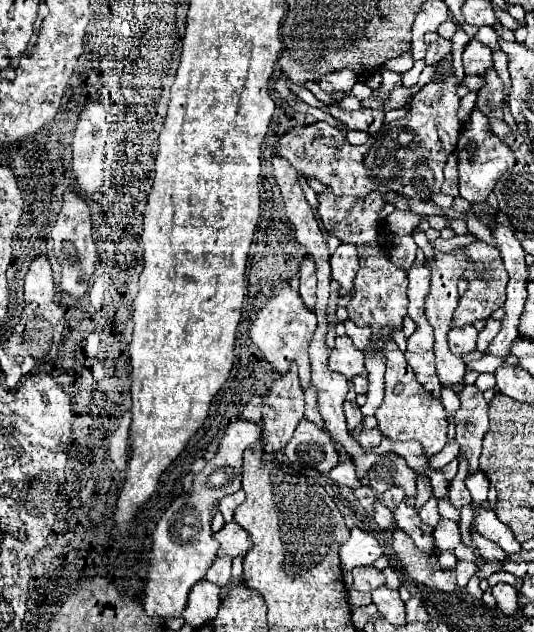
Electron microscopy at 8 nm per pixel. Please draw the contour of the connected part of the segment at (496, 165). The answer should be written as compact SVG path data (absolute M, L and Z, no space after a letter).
M473 110L469 128L461 132L457 142L457 154L459 154L459 196L469 200L471 204L485 202L501 174L511 170L511 166L515 164L515 154L511 154L511 150L507 150L507 146L503 146L503 142L499 142L491 134L487 118L479 110Z

